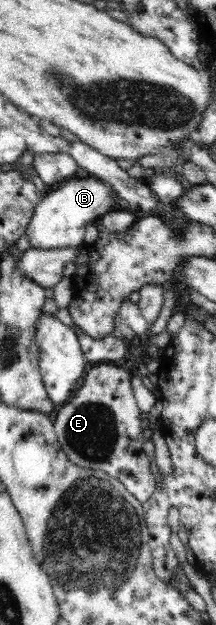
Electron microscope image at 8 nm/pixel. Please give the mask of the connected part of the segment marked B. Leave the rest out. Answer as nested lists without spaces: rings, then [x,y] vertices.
[[[84,172],[68,179],[64,185],[50,194],[44,194],[42,202],[36,207],[34,216],[26,229],[31,245],[34,248],[52,249],[57,247],[78,246],[84,242],[84,229],[90,223],[96,223],[106,213],[118,208],[120,197],[117,197],[112,185],[100,177],[87,175]]]

